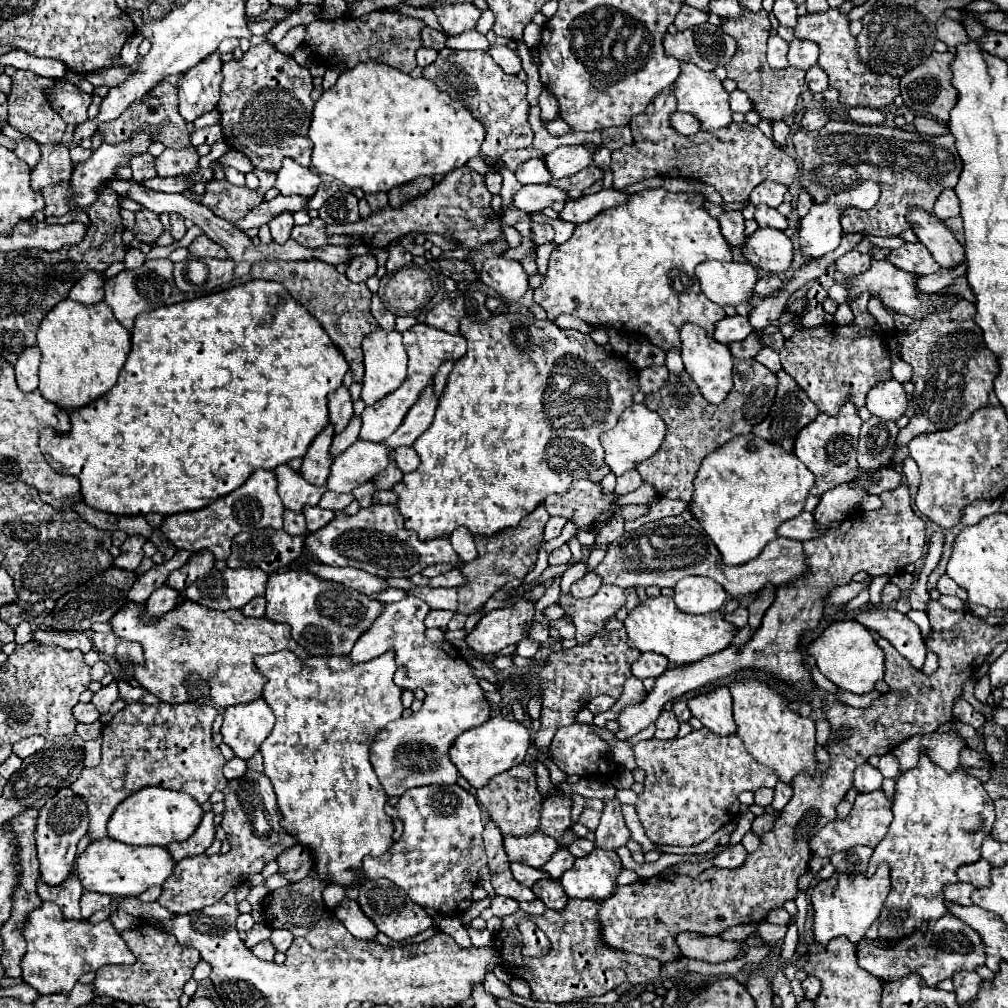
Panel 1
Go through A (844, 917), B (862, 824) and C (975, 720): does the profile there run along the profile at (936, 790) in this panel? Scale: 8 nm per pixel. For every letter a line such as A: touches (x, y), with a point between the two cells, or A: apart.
A: touches (889, 879)
B: touches (888, 825)
C: apart

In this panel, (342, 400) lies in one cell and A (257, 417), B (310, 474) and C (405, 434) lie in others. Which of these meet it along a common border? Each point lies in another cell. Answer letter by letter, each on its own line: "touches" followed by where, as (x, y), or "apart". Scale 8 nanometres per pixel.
A: touches (327, 401)
B: touches (333, 427)
C: apart

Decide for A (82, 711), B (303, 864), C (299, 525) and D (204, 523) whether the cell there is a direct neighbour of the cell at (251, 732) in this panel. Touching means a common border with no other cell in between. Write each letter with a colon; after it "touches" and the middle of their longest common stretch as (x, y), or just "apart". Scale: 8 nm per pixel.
A: apart
B: apart
C: apart
D: apart

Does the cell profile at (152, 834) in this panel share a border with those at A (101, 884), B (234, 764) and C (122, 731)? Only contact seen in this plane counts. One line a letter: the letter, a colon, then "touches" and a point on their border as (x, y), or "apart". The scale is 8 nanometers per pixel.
A: touches (135, 845)
B: apart
C: touches (143, 788)

